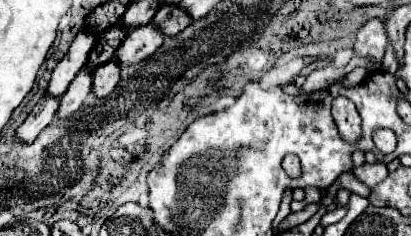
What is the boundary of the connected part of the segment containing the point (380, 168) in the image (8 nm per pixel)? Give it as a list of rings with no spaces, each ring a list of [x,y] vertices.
[[[366,163],[366,165],[362,165],[362,167],[354,167],[352,173],[356,175],[358,181],[362,181],[366,187],[372,189],[372,187],[376,187],[380,181],[386,179],[388,169],[386,169],[384,163],[374,163],[374,165]]]

